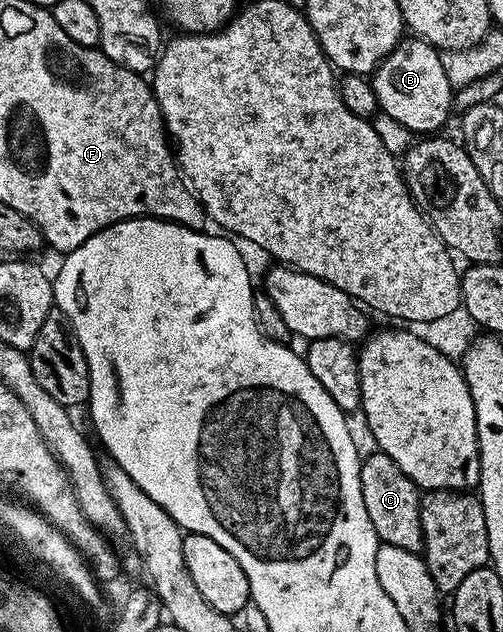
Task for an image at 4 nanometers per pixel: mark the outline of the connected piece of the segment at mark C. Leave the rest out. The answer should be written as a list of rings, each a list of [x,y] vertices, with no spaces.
[[[375,449],[372,455],[362,460],[359,465],[361,485],[365,497],[365,513],[369,513],[369,521],[373,521],[373,529],[377,533],[380,544],[400,546],[401,549],[422,552],[423,534],[421,533],[421,517],[419,516],[420,488],[414,481],[405,477],[401,469],[385,452]]]

